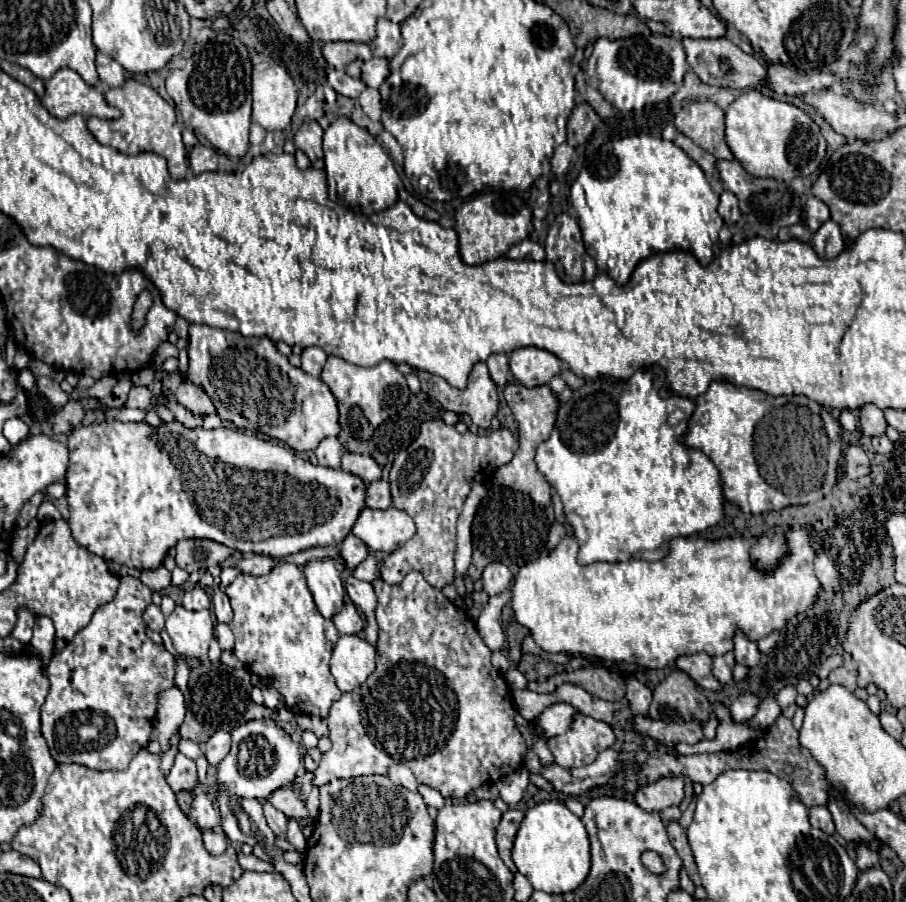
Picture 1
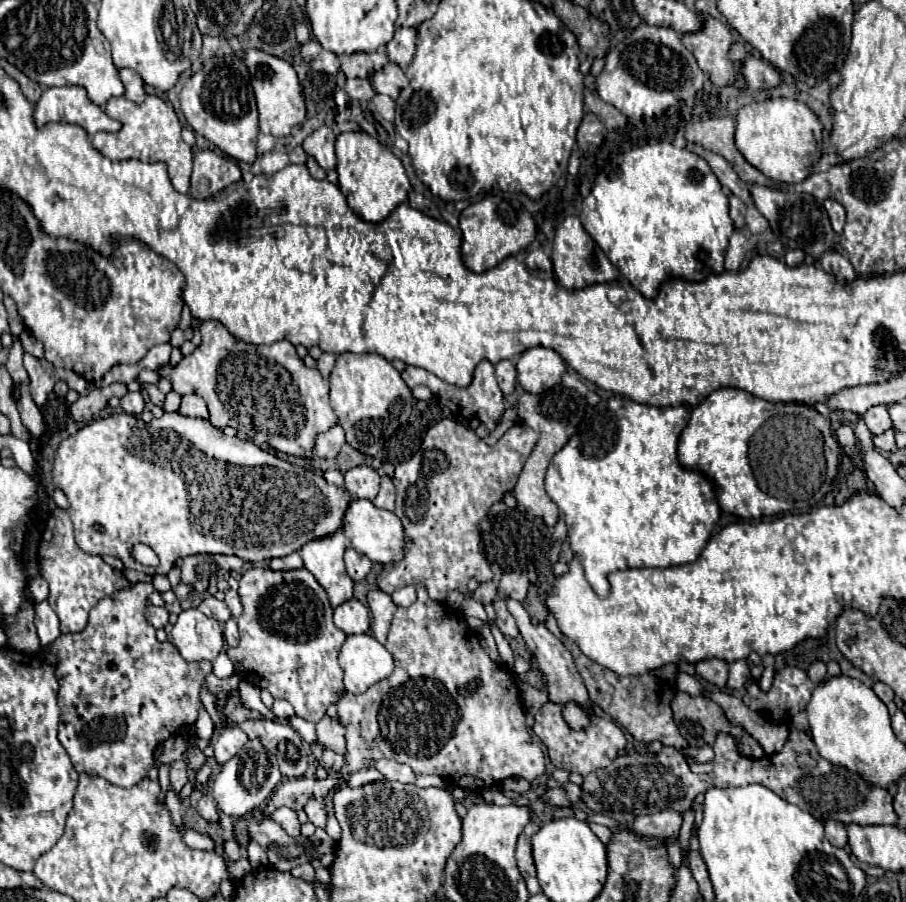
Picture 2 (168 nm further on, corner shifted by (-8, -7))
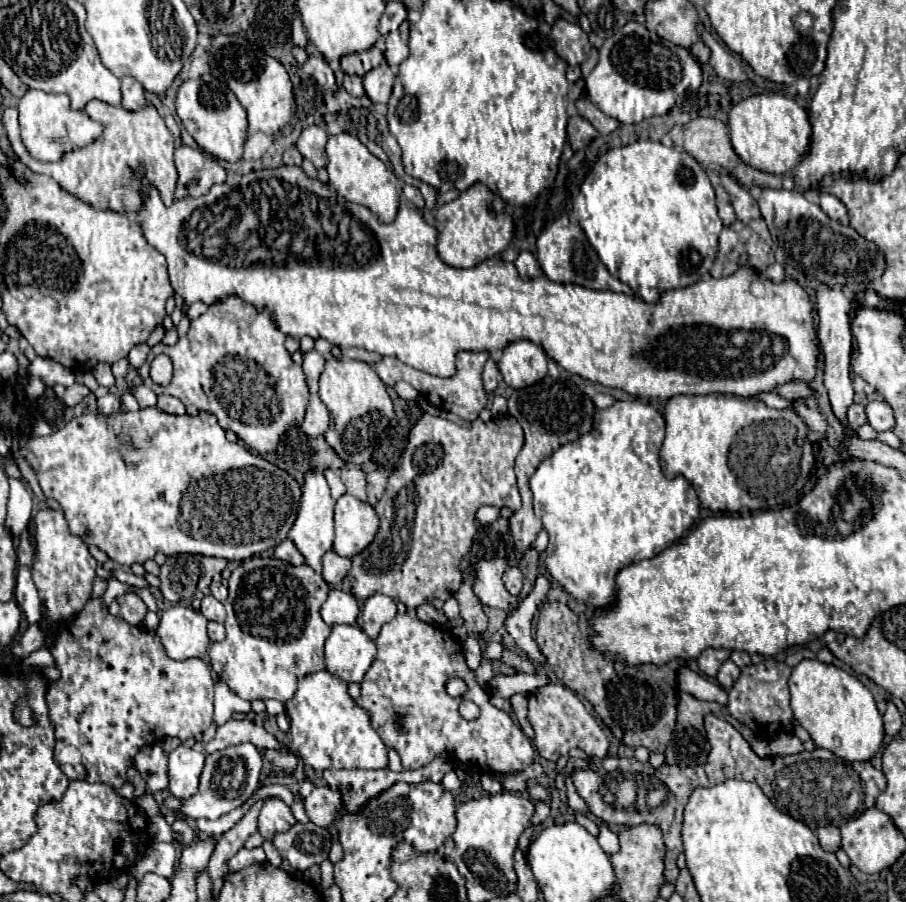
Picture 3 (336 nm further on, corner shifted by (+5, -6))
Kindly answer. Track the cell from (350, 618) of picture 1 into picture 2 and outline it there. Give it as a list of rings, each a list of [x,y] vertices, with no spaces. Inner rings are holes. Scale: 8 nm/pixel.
[[[349,599],[335,609],[335,625],[347,635],[369,633],[369,609],[359,599]]]

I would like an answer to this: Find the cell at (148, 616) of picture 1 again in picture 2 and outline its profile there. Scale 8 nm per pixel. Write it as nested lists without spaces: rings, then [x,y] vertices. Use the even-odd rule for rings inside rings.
[[[149,605],[149,607],[145,609],[145,619],[147,619],[147,623],[153,625],[155,629],[161,629],[161,627],[165,627],[167,621],[169,621],[169,611],[167,611],[165,607],[153,607],[153,605]]]

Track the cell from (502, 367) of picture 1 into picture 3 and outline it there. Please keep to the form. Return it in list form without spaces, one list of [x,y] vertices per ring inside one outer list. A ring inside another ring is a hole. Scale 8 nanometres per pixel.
[[[488,358],[488,362],[484,364],[484,372],[482,372],[482,384],[486,392],[494,392],[500,380],[500,370],[496,366],[496,362],[492,358]]]

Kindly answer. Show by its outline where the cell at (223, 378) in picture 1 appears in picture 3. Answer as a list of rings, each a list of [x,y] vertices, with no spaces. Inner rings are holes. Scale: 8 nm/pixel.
[[[228,296],[208,306],[208,310],[190,322],[186,336],[174,346],[156,344],[150,348],[146,362],[140,368],[144,384],[158,392],[148,376],[150,362],[156,354],[174,358],[174,380],[162,388],[186,406],[192,416],[200,410],[218,416],[224,430],[232,430],[254,452],[268,454],[276,450],[280,436],[300,426],[308,406],[308,384],[300,366],[296,366],[284,348],[286,334],[280,332],[268,308],[256,308],[242,298]]]

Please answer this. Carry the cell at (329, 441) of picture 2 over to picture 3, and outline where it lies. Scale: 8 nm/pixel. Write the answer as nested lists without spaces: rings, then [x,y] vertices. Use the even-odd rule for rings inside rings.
[[[316,390],[310,392],[310,398],[308,398],[308,408],[306,408],[306,416],[304,416],[304,422],[302,422],[302,430],[316,438],[316,436],[322,436],[328,428],[328,422],[330,422],[330,414],[328,414],[328,408],[320,402]]]

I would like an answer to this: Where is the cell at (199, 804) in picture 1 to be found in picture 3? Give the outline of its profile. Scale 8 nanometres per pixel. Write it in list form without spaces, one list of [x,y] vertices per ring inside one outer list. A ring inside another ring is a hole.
[[[178,746],[168,754],[168,790],[178,798],[188,798],[198,790],[198,780],[204,768],[204,754]]]

